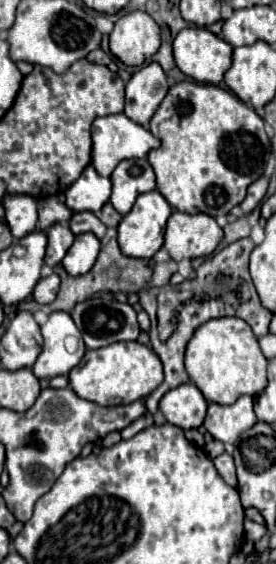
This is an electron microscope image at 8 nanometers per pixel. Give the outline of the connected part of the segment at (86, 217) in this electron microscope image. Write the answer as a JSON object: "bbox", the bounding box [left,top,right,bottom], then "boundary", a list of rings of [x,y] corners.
{"bbox":[69,212,107,240],"boundary":[[[75,212],[69,228],[73,234],[85,234],[85,232],[93,232],[99,240],[105,236],[107,226],[93,214],[93,212]]]}

